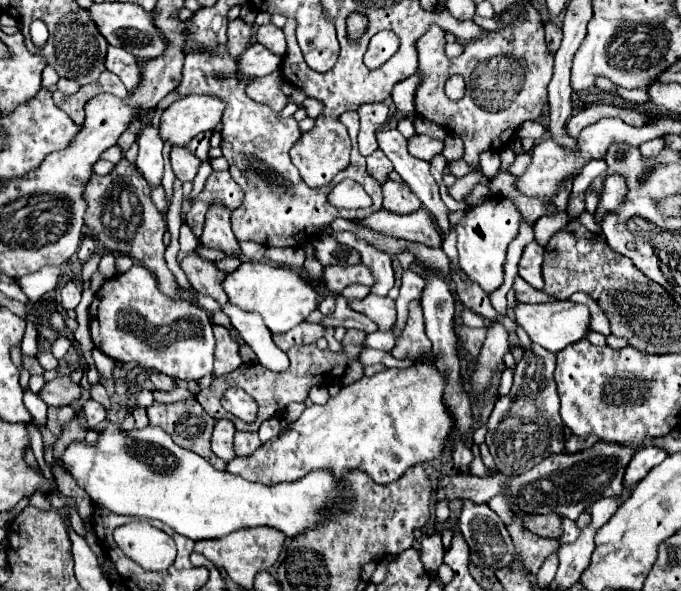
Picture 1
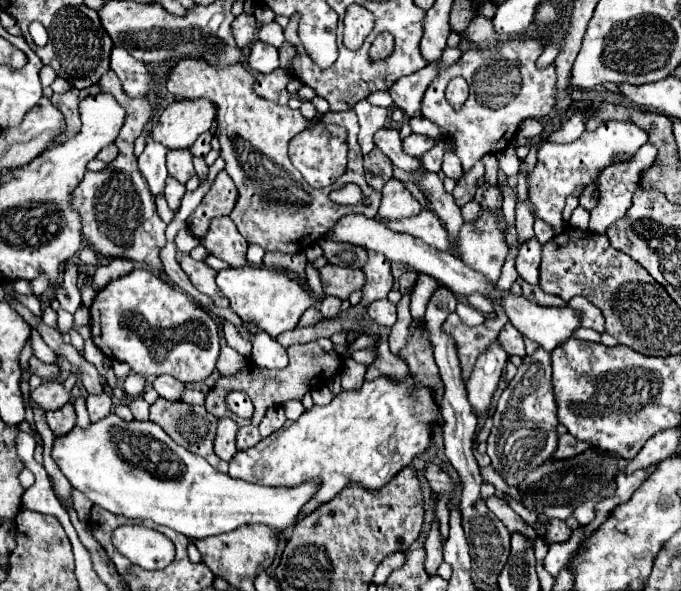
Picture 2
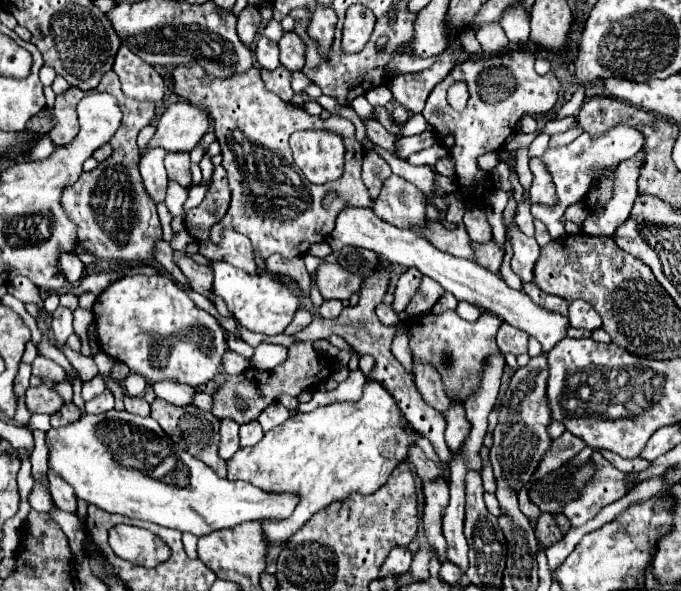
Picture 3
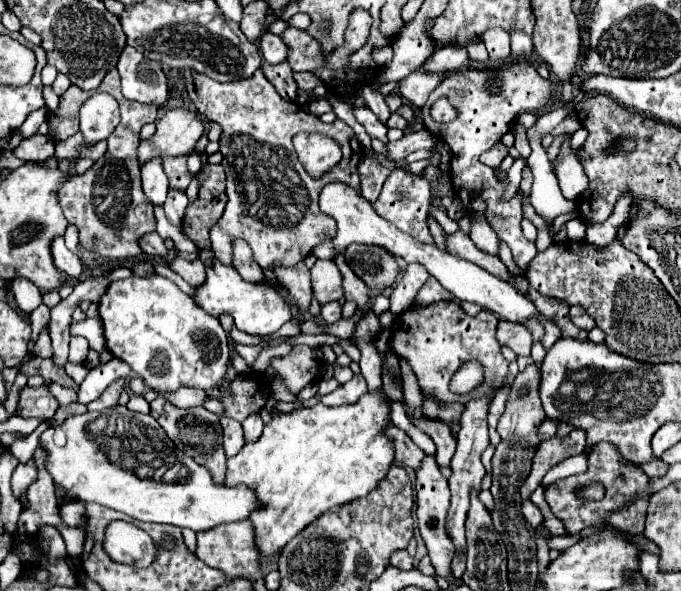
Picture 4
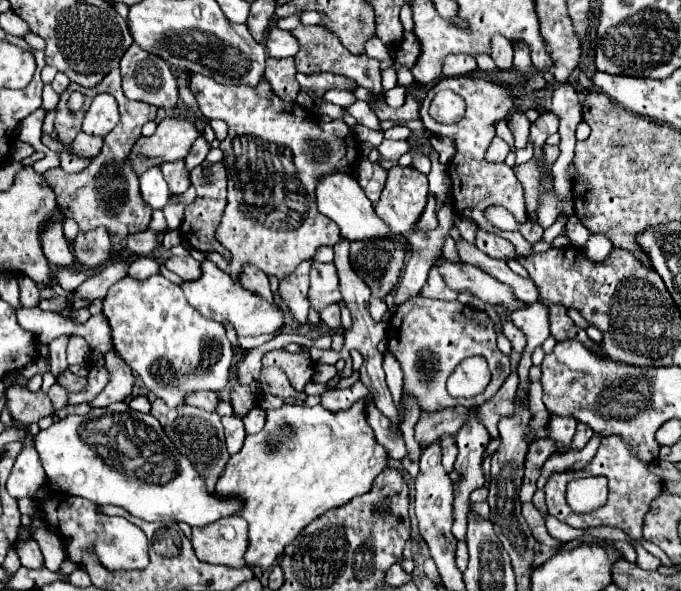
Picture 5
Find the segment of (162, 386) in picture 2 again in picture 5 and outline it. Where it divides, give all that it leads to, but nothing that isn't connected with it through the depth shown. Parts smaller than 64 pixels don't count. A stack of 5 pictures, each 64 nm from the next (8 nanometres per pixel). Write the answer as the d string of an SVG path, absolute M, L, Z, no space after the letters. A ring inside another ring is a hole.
M194 392L192 396L188 396L188 400L184 400L184 404L198 406L202 410L216 410L218 400L220 398L218 398L216 392Z

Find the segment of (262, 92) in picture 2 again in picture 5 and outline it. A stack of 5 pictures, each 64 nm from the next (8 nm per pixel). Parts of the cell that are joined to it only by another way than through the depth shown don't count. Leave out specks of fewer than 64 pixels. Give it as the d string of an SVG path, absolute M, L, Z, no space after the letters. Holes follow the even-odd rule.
M266 58L264 74L266 74L266 80L272 84L274 92L282 100L296 102L300 86L296 82L296 70L294 70L294 60L292 58L284 58L284 60Z

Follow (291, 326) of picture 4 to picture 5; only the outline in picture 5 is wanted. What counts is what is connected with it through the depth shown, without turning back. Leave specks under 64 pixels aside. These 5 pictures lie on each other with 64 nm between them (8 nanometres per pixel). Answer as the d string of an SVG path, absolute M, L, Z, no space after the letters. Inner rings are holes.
M282 328L279 330L275 331L272 334L267 334L267 335L260 335L260 336L255 336L255 337L238 337L238 342L240 348L243 350L248 350L254 347L258 347L271 339L273 339L276 335L280 334L282 332Z

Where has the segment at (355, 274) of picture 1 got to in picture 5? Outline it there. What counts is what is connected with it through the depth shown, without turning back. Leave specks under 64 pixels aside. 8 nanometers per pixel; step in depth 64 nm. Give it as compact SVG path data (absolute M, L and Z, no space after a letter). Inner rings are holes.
M312 262L310 268L310 304L320 312L330 304L340 304L342 294L338 290L338 274L334 264Z

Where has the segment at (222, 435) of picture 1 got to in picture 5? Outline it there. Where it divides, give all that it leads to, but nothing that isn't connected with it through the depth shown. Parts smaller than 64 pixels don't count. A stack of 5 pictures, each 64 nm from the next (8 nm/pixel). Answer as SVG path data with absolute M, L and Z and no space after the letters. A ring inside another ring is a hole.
M224 416L222 424L224 424L224 432L226 432L226 448L228 448L228 452L230 454L240 452L240 448L244 444L244 438L246 438L242 420L238 416Z

